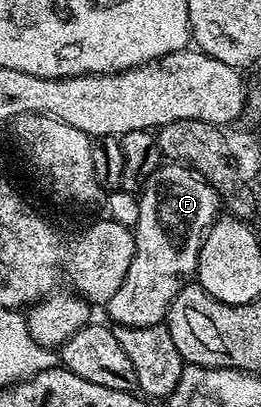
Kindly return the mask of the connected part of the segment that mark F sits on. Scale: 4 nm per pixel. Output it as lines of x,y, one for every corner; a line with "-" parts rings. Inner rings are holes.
161,165
160,169
147,179
144,188
144,194
139,195
140,212
138,224
134,228
136,235
134,260
130,262
130,268
118,288
118,292
114,292
114,296
110,296
110,300
106,303
109,318
107,321
116,326
146,328
147,326
159,326
167,319
170,304
176,299
178,292
193,281
196,265
200,259
200,249
204,244
204,235
222,214
220,191
215,190
191,166

